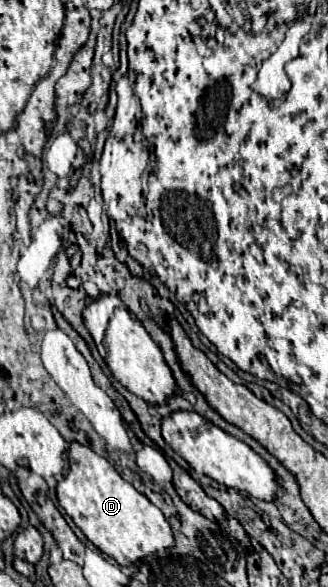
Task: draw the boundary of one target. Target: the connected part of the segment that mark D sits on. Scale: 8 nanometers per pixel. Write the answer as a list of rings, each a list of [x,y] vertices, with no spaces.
[[[71,443],[67,455],[69,473],[61,483],[57,483],[59,505],[95,547],[113,557],[119,565],[131,565],[145,555],[175,545],[173,531],[163,513],[143,493],[127,483],[105,457],[93,453],[91,447],[81,443]]]

